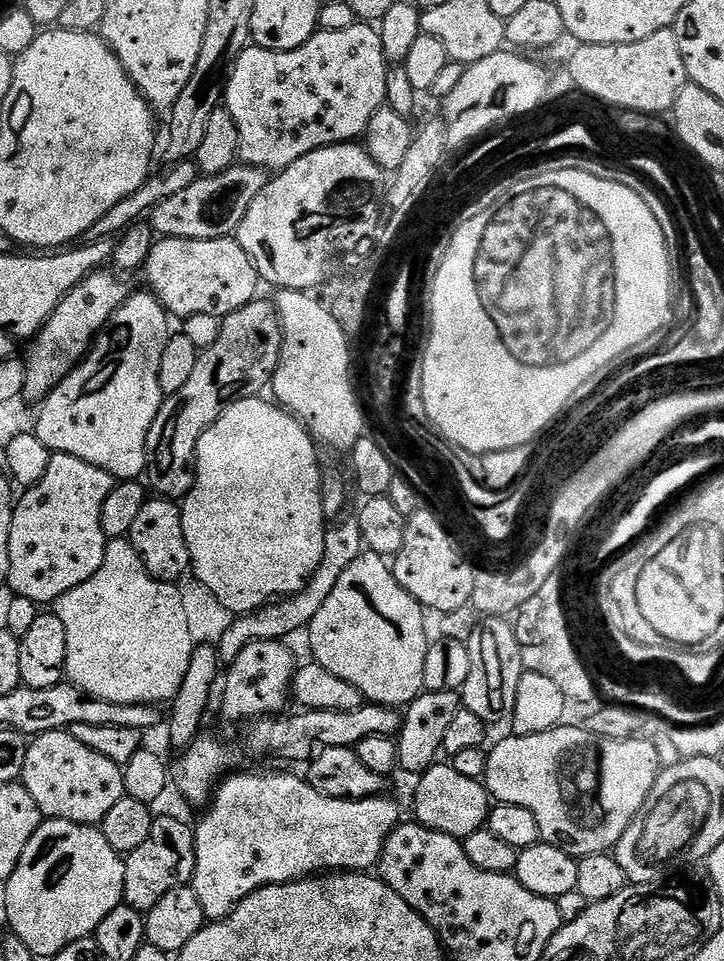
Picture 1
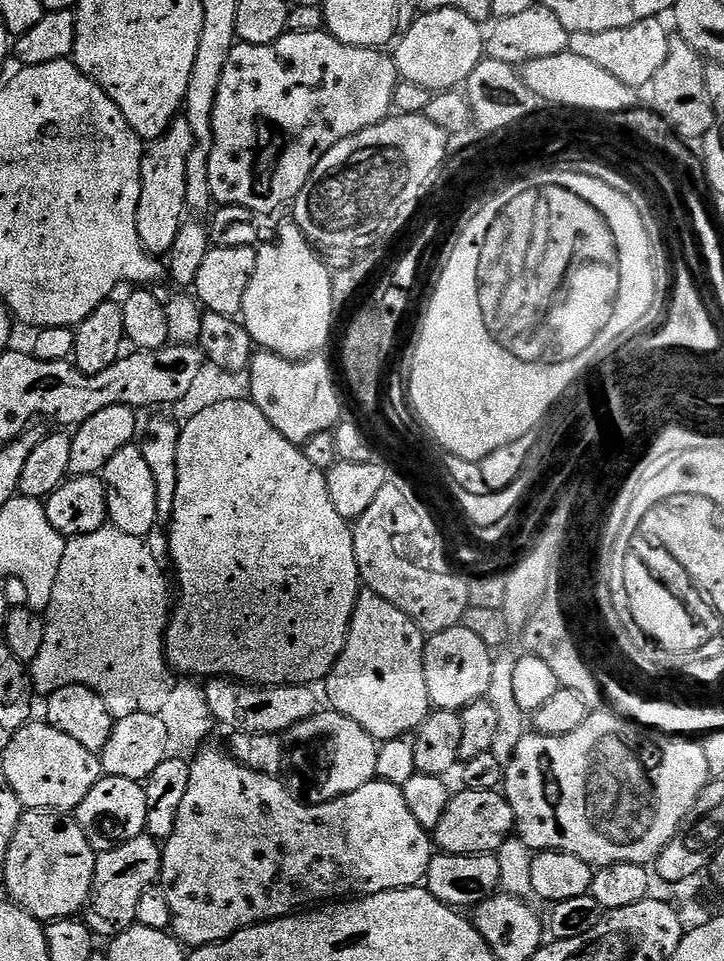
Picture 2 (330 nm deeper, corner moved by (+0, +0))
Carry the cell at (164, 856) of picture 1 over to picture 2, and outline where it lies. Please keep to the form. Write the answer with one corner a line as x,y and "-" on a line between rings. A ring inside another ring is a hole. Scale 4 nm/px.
147,834
97,855
92,898
86,908
86,923
97,937
115,938
136,923
138,902
142,894
159,881
162,865
164,854
161,841

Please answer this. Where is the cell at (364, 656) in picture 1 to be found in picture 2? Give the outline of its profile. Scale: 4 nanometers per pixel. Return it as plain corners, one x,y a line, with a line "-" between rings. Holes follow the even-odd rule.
361,591
348,627
346,646
326,677
331,711
340,712
346,718
358,722
358,726
362,726
362,730
369,732
378,742
415,733
430,711
424,673
425,643
425,633
411,618
402,614
398,606
386,602
386,598
378,594

